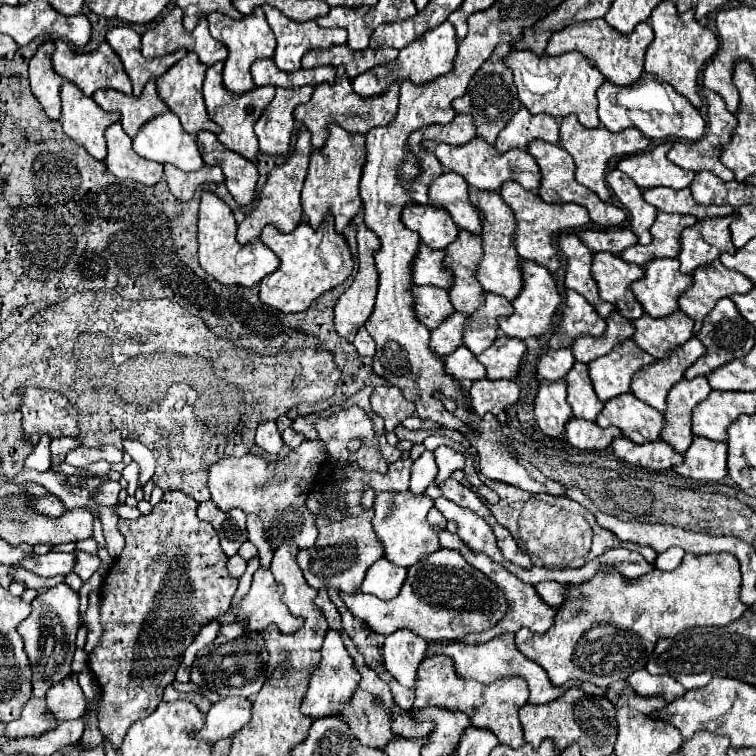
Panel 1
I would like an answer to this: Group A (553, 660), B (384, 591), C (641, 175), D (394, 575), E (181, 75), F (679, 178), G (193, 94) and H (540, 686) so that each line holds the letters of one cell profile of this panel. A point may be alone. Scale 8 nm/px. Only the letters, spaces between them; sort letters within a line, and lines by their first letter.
A
B D
C F
E G
H

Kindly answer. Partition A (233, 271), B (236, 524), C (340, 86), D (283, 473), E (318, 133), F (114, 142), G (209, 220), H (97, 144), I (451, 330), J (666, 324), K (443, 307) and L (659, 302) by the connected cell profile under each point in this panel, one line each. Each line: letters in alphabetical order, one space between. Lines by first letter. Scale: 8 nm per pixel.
A G
B
C E
D
F
H
I
J
K
L

